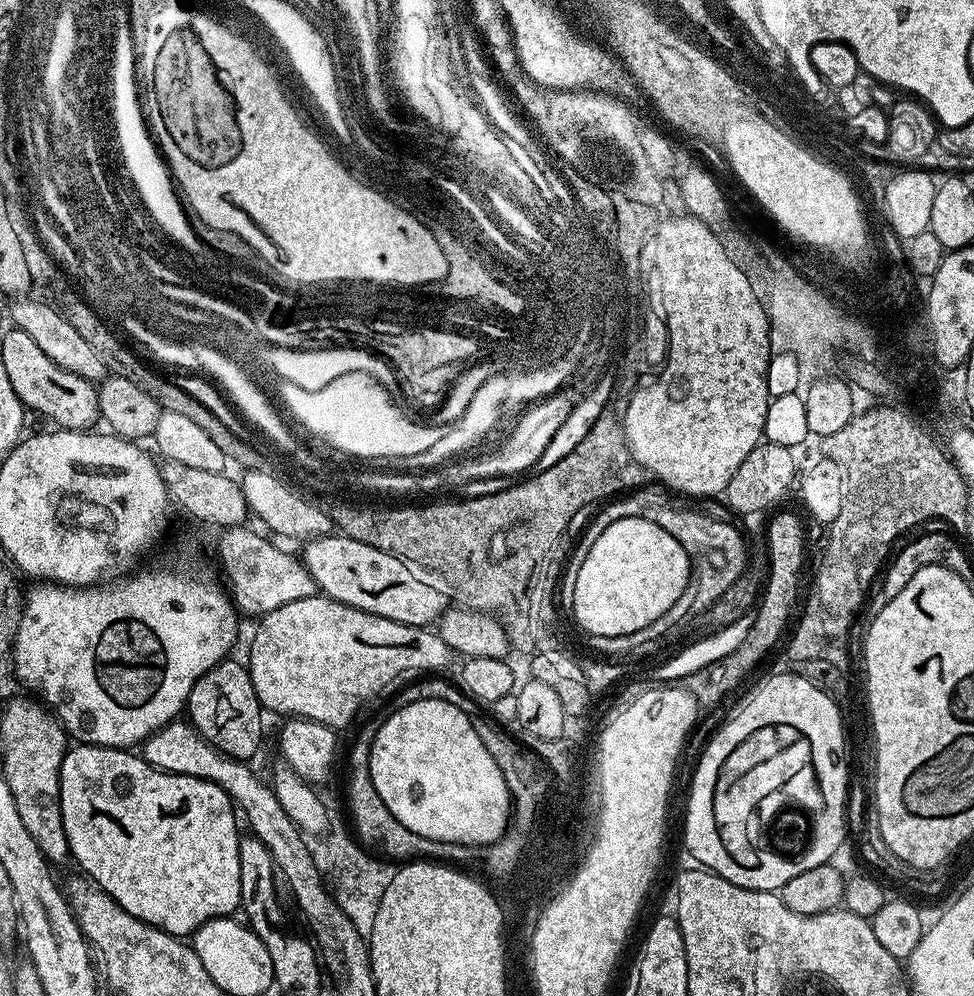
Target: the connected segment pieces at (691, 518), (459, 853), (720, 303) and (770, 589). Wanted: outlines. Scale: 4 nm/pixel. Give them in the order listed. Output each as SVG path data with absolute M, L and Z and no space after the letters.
M644 504L638 512L682 542L692 562L695 583L705 587L710 597L715 597L720 591L728 592L735 586L736 579L744 572L744 540L734 525L703 516L692 508L667 508L664 504Z
M368 720L360 728L360 733L356 736L356 741L352 744L352 749L348 752L348 802L346 798L346 808L350 813L351 823L354 826L355 835L361 845L367 846L373 853L383 855L392 862L460 862L466 852L465 845L462 844L438 844L435 840L427 840L414 830L406 830L390 810L386 810L386 802L378 798L378 790L374 790L372 779L368 773L368 755L372 749L372 743L376 737L376 731L380 729L380 720Z
M691 214L673 216L665 219L659 225L654 237L654 243L650 248L650 257L660 262L657 270L657 281L661 282L664 290L664 300L667 300L667 309L672 328L672 349L670 349L670 362L666 362L666 370L662 372L660 384L652 388L652 392L643 394L631 393L636 404L632 404L632 412L628 412L628 428L623 432L624 439L628 443L630 454L642 467L649 477L657 476L668 488L681 492L684 496L716 496L723 493L724 487L734 478L734 470L742 466L746 454L754 450L761 443L764 435L764 423L766 422L766 410L768 409L769 394L766 386L766 374L768 363L772 361L774 347L772 348L772 336L768 333L770 321L764 305L760 303L757 289L748 278L747 272L732 261L732 255L724 248L720 237L713 234L708 227Z
M777 511L768 524L768 585L760 605L754 608L756 617L750 634L726 658L684 677L682 686L696 699L701 709L720 704L752 671L756 663L775 646L784 632L784 627L793 619L792 607L796 604L796 591L800 588L800 571L804 568L804 524L792 512Z

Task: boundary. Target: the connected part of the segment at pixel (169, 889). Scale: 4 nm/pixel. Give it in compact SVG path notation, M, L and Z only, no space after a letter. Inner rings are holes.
M77 743L75 746L69 747L68 751L64 754L64 761L62 762L62 770L60 771L60 809L62 810L62 822L64 823L64 829L66 830L66 838L68 839L68 850L71 859L77 860L80 863L80 868L85 877L91 883L95 884L97 888L103 890L110 899L114 902L118 902L118 906L122 906L122 910L126 910L134 918L138 918L142 922L152 924L155 928L160 928L164 932L169 932L171 936L177 938L188 938L196 933L197 930L203 926L208 920L218 919L220 917L231 917L234 910L240 908L240 887L238 886L238 846L240 845L240 837L242 835L241 829L236 829L236 816L238 820L238 812L234 807L232 800L226 793L220 789L214 782L209 780L203 780L202 778L194 778L193 776L183 776L182 774L174 774L173 772L163 772L160 768L155 768L153 764L147 764L143 758L143 755L137 754L135 751L125 750L122 748L99 748L97 744L82 744Z

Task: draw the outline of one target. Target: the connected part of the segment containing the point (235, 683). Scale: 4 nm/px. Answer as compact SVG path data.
M232 659L221 660L218 666L214 666L206 674L202 674L198 682L194 682L188 695L186 716L192 727L200 731L202 738L206 738L206 742L210 742L218 751L225 752L227 756L232 756L235 760L248 762L260 748L260 739L264 736L264 720L260 717L262 715L260 699L254 690L254 682L250 678L247 667L241 661L239 664L238 661Z

